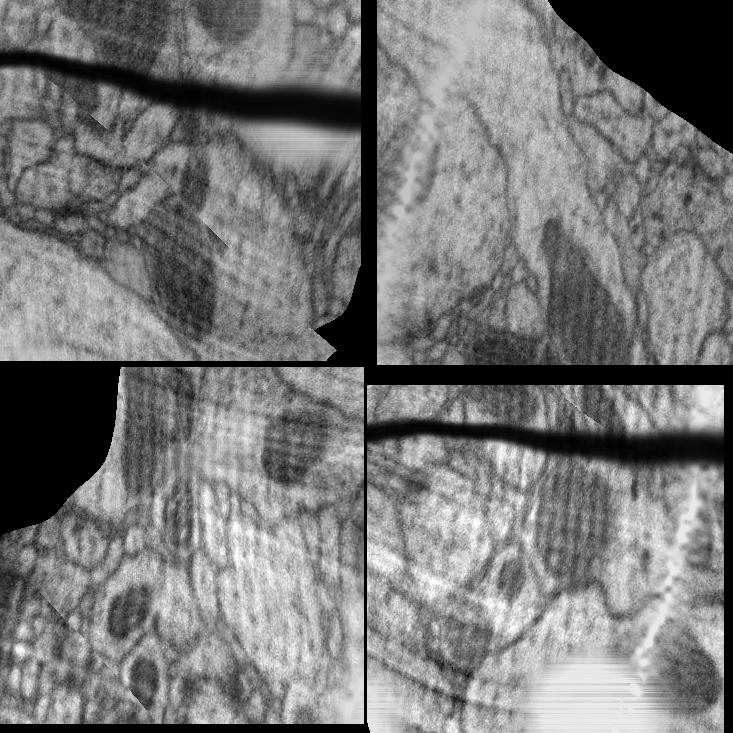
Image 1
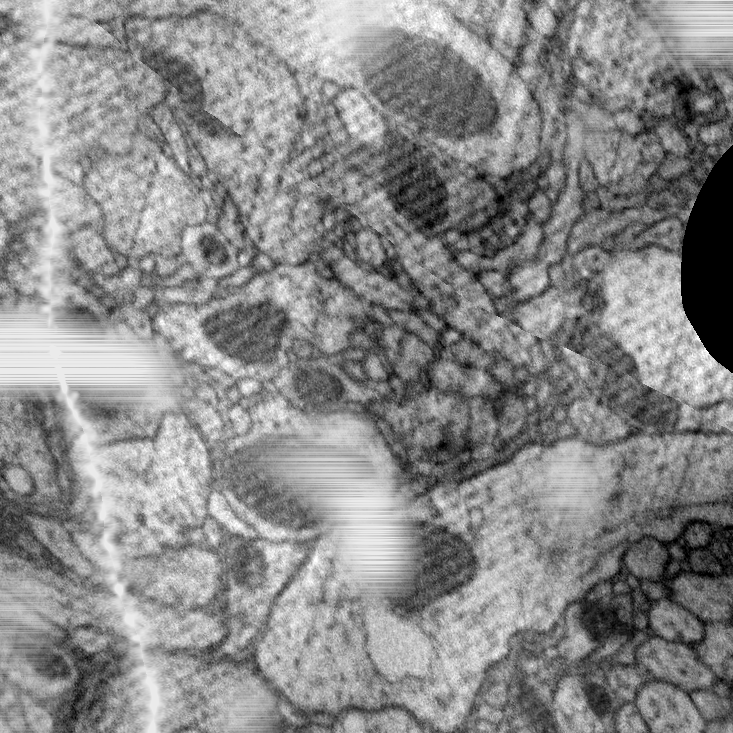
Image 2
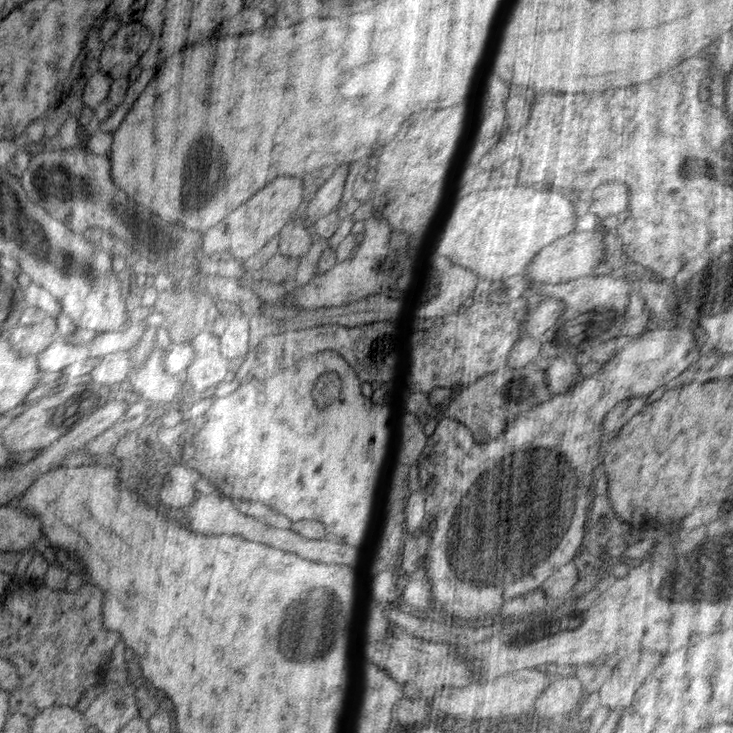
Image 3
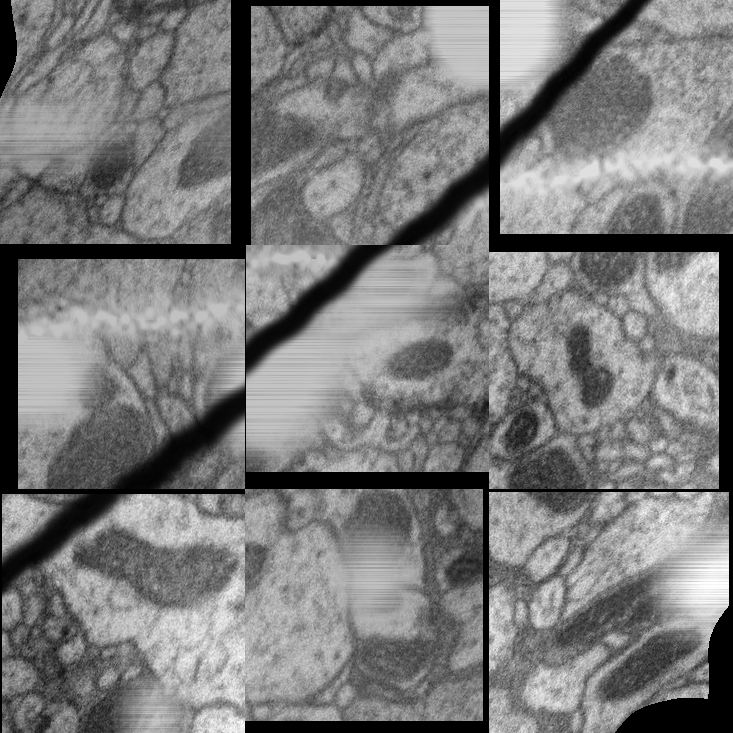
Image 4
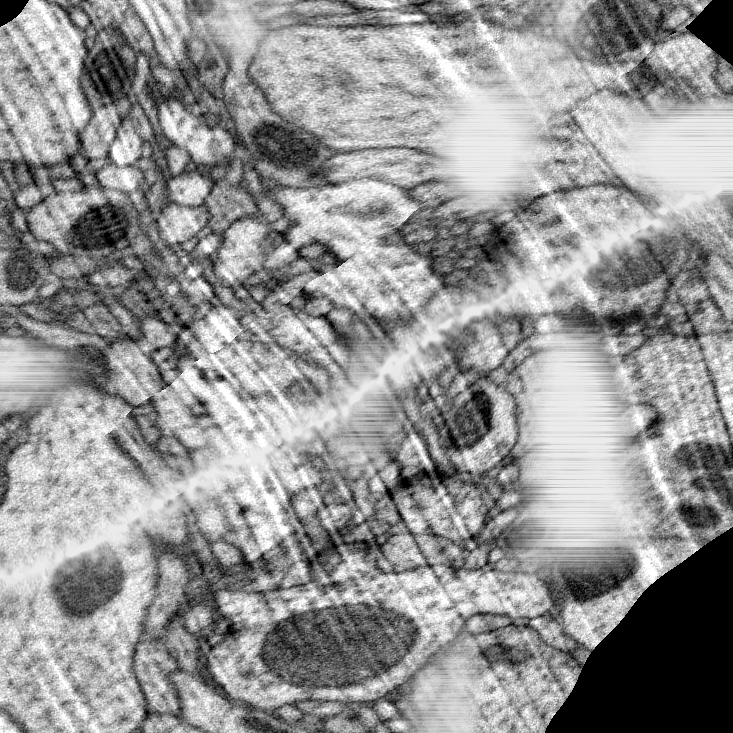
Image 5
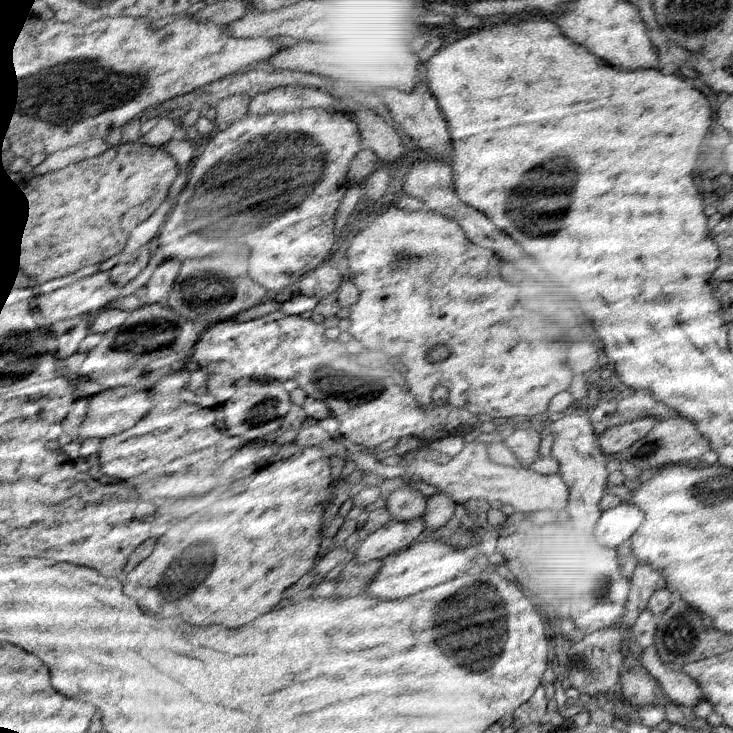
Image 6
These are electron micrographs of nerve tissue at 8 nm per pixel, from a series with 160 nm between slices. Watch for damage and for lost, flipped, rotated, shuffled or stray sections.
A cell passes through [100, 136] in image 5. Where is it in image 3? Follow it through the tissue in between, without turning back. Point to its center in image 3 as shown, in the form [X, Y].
[31, 340]

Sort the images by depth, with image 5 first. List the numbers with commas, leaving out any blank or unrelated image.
5, 3, 6, 2, 1, 4

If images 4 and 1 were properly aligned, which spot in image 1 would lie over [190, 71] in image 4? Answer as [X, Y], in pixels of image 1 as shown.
[677, 349]

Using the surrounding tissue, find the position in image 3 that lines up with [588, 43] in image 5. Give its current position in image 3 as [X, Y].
[343, 1]

